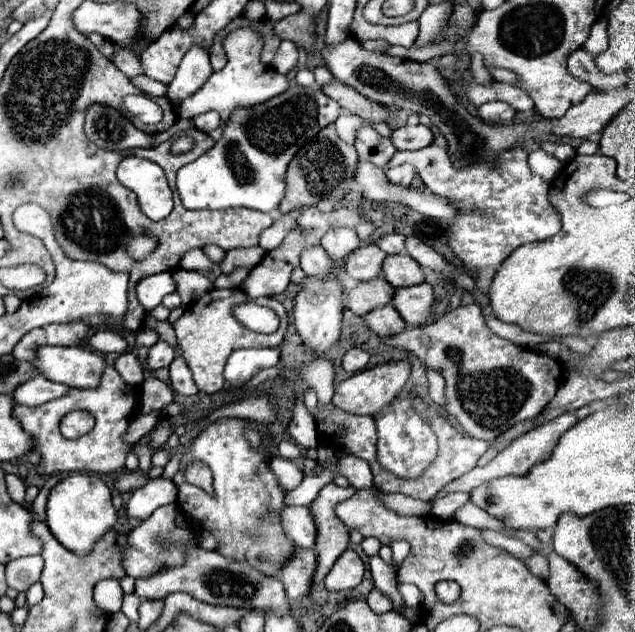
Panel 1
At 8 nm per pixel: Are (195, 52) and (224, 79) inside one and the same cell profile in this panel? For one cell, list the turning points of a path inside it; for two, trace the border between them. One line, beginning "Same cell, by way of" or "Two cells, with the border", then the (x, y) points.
Two cells, with the border (176, 107), (184, 99), (196, 93), (198, 89), (201, 89), (202, 85), (206, 83), (214, 71)

